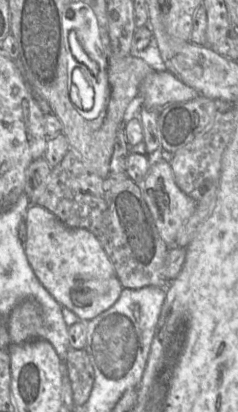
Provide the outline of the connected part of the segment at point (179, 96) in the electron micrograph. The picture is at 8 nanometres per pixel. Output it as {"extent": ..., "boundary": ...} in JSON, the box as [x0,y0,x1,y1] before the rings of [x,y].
{"extent":[140,70,199,109],"boundary":[[[168,70],[151,72],[140,86],[142,106],[148,109],[162,109],[167,104],[189,101],[199,95]]]}

